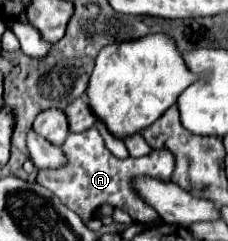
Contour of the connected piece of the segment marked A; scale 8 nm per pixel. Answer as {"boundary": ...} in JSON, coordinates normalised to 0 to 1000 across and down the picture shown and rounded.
{"boundary":[[[404,527],[368,552],[307,552],[298,577],[281,585],[272,618],[298,651],[298,685],[272,701],[246,701],[246,710],[184,701],[167,718],[167,759],[202,784],[228,784],[228,801],[246,801],[281,851],[298,851],[316,876],[333,876],[351,900],[368,900],[368,917],[404,909],[412,876],[447,842],[482,842],[500,859],[561,867],[561,892],[596,925],[640,925],[640,917],[693,909],[693,884],[658,851],[640,851],[579,784],[579,743],[596,726],[675,726],[711,751],[746,751],[746,726],[763,710],[763,643],[754,635],[711,618],[711,627],[658,627],[658,643],[614,651],[614,660],[588,660],[588,651],[509,660],[465,618],[456,577],[421,527]]]}

